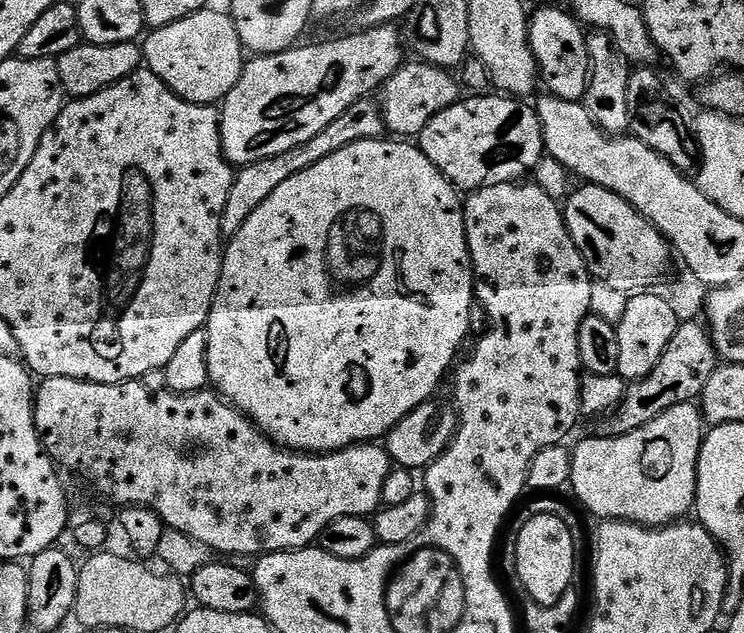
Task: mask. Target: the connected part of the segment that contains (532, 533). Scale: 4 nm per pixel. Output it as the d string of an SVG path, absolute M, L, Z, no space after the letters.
M544 512L541 516L532 516L520 528L516 536L516 576L524 587L527 599L533 604L540 604L544 608L553 608L566 594L566 590L574 583L576 577L576 540L568 529L568 524L560 516L551 516Z

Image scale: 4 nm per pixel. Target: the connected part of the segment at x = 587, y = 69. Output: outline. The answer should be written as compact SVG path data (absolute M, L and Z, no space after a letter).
M540 8L536 13L533 11L528 26L528 41L536 59L536 65L540 68L543 83L548 83L547 91L563 100L583 101L588 93L588 80L592 77L592 59L588 53L585 29L575 15L571 11L563 12L560 8Z

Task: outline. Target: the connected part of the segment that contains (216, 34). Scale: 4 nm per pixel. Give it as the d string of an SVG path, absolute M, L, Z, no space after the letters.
M206 6L202 11L190 14L190 18L182 18L182 22L151 29L142 40L142 60L147 71L162 78L164 85L186 102L216 106L225 100L230 90L234 90L246 63L246 49L231 15L227 11L215 12L212 6Z

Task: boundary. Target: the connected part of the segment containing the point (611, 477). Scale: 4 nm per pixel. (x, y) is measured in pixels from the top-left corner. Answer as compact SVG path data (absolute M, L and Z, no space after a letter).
M695 403L679 404L678 406L670 406L670 410L666 410L662 414L658 414L658 418L651 420L646 426L642 426L638 430L634 430L625 436L601 436L593 435L593 440L584 440L577 448L571 449L572 453L572 478L570 481L571 491L576 491L576 496L593 512L594 515L600 516L601 521L606 520L629 520L631 524L643 524L645 528L662 528L665 524L675 524L683 521L684 516L693 511L696 506L696 475L698 474L698 458L700 451L704 445L704 437L706 435L706 421L701 409Z

